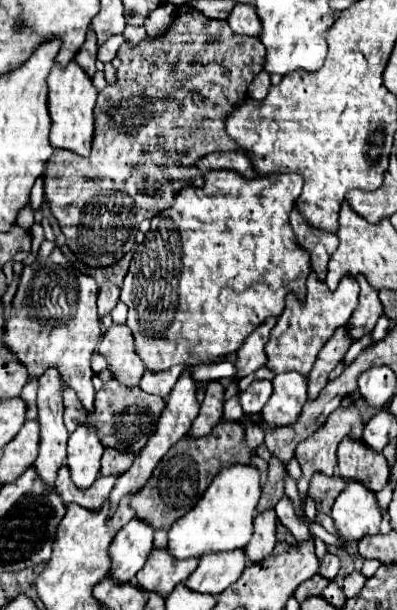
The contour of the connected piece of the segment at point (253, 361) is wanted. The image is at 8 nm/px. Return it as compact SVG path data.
M268 318L268 322L262 322L242 344L242 348L238 350L238 362L236 362L236 378L244 378L252 372L256 372L260 366L264 366L264 362L268 362L268 356L264 354L264 346L266 340L270 336L272 326L276 324L278 318Z

